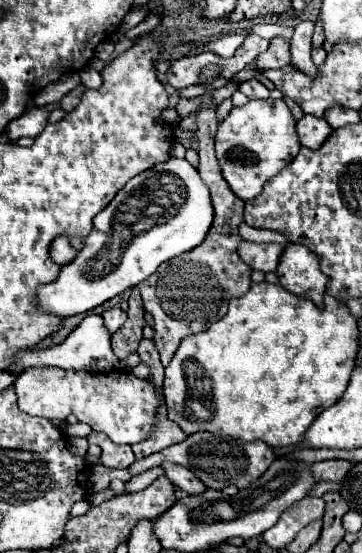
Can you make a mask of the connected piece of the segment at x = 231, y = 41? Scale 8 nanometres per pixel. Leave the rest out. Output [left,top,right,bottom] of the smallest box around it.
[184,35,246,58]

